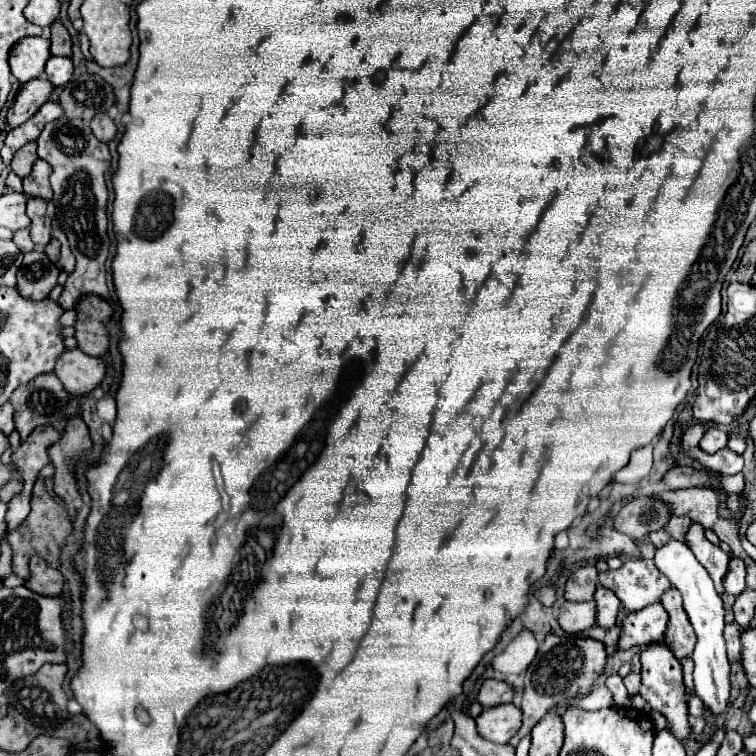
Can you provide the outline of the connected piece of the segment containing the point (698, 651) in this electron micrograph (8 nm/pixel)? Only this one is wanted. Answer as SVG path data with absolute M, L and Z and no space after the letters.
M670 540L668 544L664 544L662 548L656 550L654 562L656 562L658 570L670 580L670 584L682 592L684 610L686 610L686 614L694 626L694 632L698 636L696 648L692 652L694 688L696 688L696 694L702 698L710 718L716 720L728 708L728 698L730 698L730 688L732 688L730 686L730 662L726 658L726 646L724 646L724 636L722 636L722 630L724 630L722 598L714 590L714 582L708 576L708 572L696 560L696 556L692 554L692 550L686 544L678 542L678 540Z

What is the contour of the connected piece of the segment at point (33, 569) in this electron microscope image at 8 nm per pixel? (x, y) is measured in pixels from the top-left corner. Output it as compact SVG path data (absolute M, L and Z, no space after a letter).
M34 556L30 560L30 576L26 578L24 586L40 596L58 596L62 586L64 586L64 578L60 576L58 570L50 568L40 556Z

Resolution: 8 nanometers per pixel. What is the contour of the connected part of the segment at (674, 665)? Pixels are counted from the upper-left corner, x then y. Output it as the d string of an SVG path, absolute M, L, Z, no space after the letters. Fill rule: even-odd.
M650 642L640 654L640 662L642 662L640 696L650 704L650 708L664 714L670 722L670 732L678 740L684 740L690 734L690 724L688 724L688 710L684 700L684 682L682 682L684 672L680 660L672 654L672 650L668 650L664 642Z

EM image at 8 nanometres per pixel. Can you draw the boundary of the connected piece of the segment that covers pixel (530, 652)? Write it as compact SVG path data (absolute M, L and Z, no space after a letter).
M522 630L506 646L506 650L492 660L492 666L494 666L494 670L502 672L504 676L522 674L522 672L526 672L528 664L534 660L536 650L538 650L538 642L536 642L534 634L528 630Z

